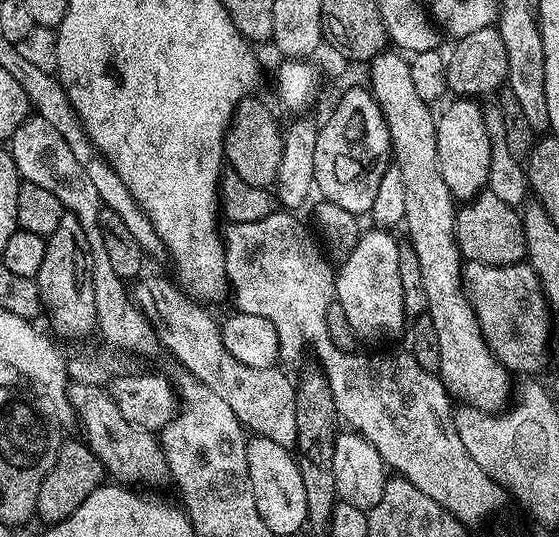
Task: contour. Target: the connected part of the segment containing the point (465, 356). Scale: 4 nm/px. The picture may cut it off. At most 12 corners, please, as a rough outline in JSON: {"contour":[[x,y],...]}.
{"contour":[[410,62],[367,64],[402,173],[407,242],[449,396],[509,406],[514,383],[464,290],[457,200]]}

